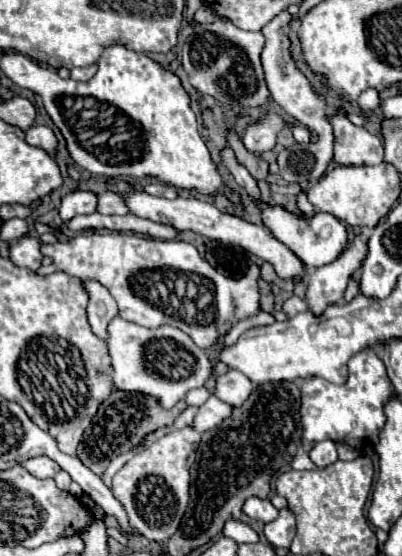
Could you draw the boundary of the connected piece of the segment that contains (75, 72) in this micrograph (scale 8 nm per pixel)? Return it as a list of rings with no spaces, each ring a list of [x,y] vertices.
[[[89,65],[89,67],[73,67],[71,69],[71,79],[75,81],[89,81],[95,75],[97,65]]]

